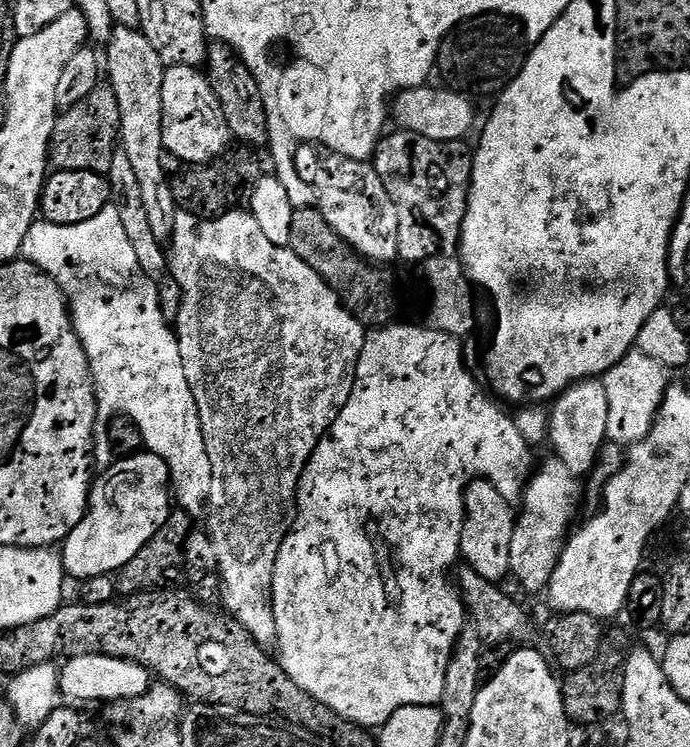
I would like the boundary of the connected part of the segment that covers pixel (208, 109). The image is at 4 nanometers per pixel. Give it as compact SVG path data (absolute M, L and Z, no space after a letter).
M171 65L162 82L162 142L165 153L169 157L177 156L177 161L186 164L207 164L215 161L215 156L223 157L233 140L222 102L218 102L218 94L214 94L207 75L200 68Z

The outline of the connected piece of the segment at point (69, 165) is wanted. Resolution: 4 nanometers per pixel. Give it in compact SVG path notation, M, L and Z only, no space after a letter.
M98 86L82 102L67 109L52 131L50 164L61 172L86 170L107 174L120 140L120 106L111 86Z

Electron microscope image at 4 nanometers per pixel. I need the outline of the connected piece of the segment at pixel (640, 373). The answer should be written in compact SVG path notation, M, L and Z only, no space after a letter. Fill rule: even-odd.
M639 350L627 352L610 371L604 373L602 381L606 388L606 402L610 402L610 418L606 418L606 430L608 440L611 442L605 443L600 449L596 467L590 473L592 484L597 490L603 489L624 465L625 453L622 448L620 452L616 444L631 446L646 438L646 434L650 434L656 417L660 415L664 396L670 387L668 376L670 369L665 364L649 358ZM613 442L616 444L612 444Z

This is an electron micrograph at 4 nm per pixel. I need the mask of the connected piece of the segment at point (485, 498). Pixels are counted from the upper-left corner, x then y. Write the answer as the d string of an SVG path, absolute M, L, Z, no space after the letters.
M473 480L464 495L464 541L460 547L467 567L493 582L509 579L512 572L511 544L514 542L517 517L513 504L491 480Z

